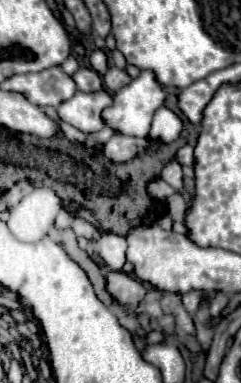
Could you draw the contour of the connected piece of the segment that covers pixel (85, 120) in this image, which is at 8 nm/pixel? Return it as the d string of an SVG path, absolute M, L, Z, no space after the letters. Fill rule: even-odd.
M104 90L94 92L94 94L76 92L70 100L58 106L58 116L62 122L72 124L84 134L90 134L104 128L104 120L100 114L110 104L112 104L112 98Z

